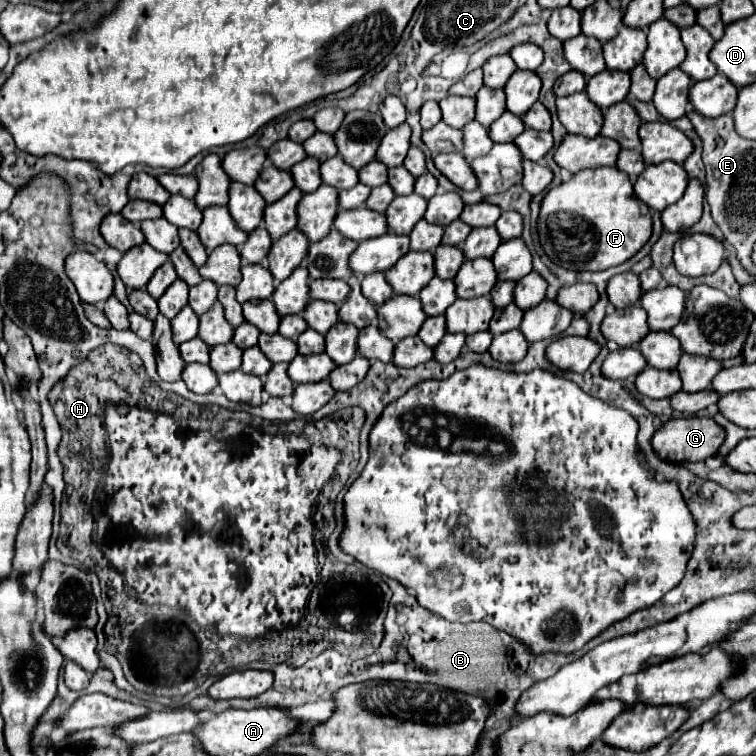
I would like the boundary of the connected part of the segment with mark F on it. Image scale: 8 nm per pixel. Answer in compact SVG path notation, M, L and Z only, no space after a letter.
M615 167L583 169L569 181L553 187L539 215L539 241L547 257L571 271L603 271L631 259L651 237L651 211L635 197L633 183Z

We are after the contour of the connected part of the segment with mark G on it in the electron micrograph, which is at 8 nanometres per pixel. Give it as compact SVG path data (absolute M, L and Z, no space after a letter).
M685 417L685 419L671 419L667 421L655 435L653 435L653 449L661 459L669 459L673 463L689 463L689 461L705 461L707 457L715 455L717 449L725 441L725 429L715 423L713 417Z

